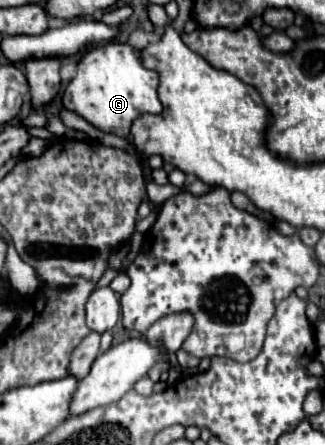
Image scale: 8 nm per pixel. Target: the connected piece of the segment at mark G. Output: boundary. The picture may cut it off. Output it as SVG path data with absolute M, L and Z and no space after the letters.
M104 43L92 47L80 61L76 77L68 83L62 105L68 111L78 113L90 125L104 133L114 133L118 137L130 137L132 121L144 113L160 113L162 105L158 99L160 75L154 69L144 67L140 49L128 43Z

